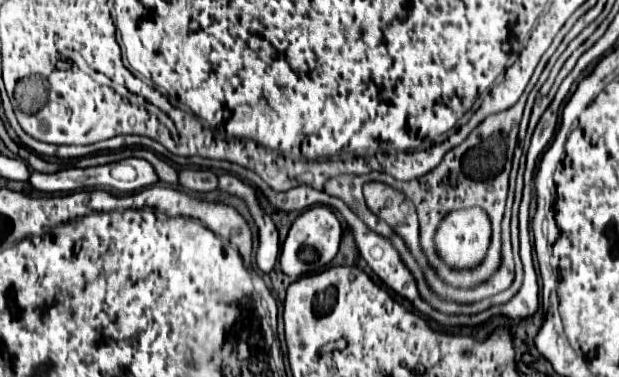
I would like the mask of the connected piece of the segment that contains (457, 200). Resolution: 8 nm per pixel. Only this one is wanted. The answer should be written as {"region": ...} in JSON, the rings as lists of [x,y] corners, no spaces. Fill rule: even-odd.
{"region":[[[519,100],[515,106],[507,108],[505,112],[497,112],[493,116],[487,116],[455,150],[449,150],[443,156],[443,162],[435,170],[431,170],[431,174],[425,174],[423,178],[415,178],[415,180],[409,180],[409,182],[399,182],[385,172],[369,172],[365,176],[341,174],[341,176],[329,178],[325,182],[323,190],[331,196],[343,198],[351,206],[351,210],[355,210],[355,214],[359,214],[359,218],[363,218],[363,222],[367,222],[367,226],[373,226],[373,212],[367,208],[365,198],[361,194],[363,184],[369,182],[369,180],[379,180],[379,182],[385,182],[385,184],[401,190],[403,194],[407,194],[413,200],[413,204],[417,208],[419,226],[421,226],[421,246],[423,246],[423,252],[425,252],[427,260],[438,276],[455,288],[478,286],[481,282],[487,280],[487,274],[493,274],[499,266],[501,218],[503,218],[503,210],[505,210],[511,158],[513,158],[513,150],[515,150],[515,144],[517,144],[517,130],[519,130],[523,106],[525,106],[525,102]],[[473,206],[479,206],[479,208],[487,210],[487,216],[491,220],[491,246],[489,246],[489,250],[487,250],[487,254],[485,254],[485,258],[478,268],[472,271],[457,271],[450,268],[449,264],[446,265],[437,256],[433,236],[435,236],[437,226],[443,220],[443,216],[447,216],[453,210],[473,208]]]}

